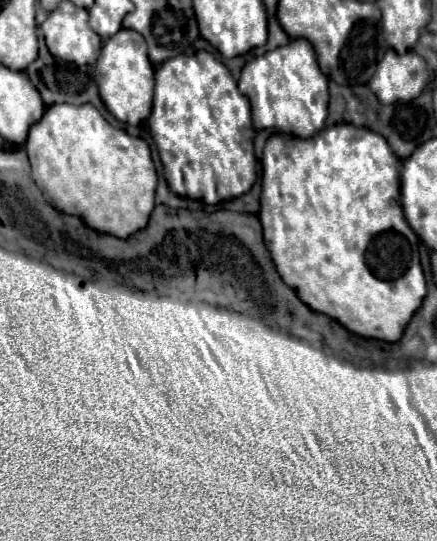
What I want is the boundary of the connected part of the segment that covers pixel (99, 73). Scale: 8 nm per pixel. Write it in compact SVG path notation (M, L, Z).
M119 30L119 34L111 36L103 42L101 56L97 58L95 82L105 102L107 110L125 124L139 124L151 114L153 100L153 64L147 58L147 42L143 42L141 34L133 30Z

